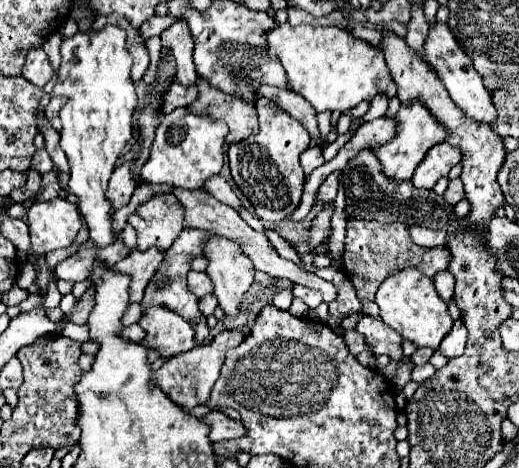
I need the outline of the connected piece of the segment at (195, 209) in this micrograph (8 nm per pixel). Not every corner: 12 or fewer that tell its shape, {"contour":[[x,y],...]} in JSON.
{"contour":[[172,187],[184,227],[238,243],[258,271],[318,289],[336,287],[282,259],[232,207],[206,189]]}

